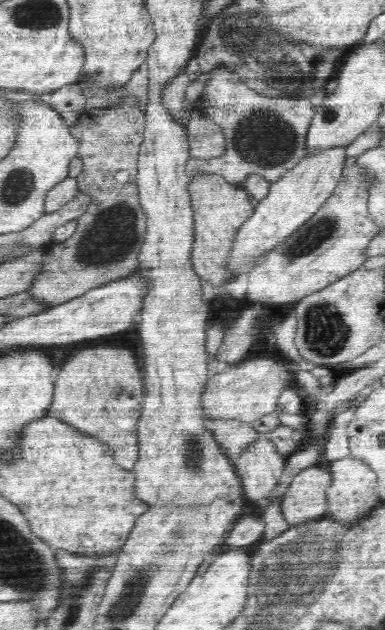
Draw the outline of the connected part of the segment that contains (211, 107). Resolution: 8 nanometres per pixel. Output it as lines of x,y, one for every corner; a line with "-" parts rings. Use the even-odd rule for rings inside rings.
221,66
213,69
199,98
202,114
222,127
226,138
226,151
212,159
194,159
186,163
186,174
194,178
200,174
219,175
228,184
238,186
238,175
242,179
248,173
262,176
271,184
278,182
305,157
305,141
315,108
310,98
274,98
263,96
248,88
239,76
-
238,159
240,171
238,173

